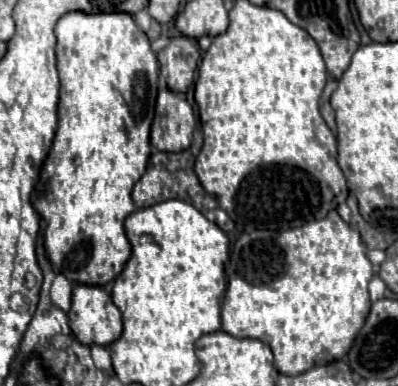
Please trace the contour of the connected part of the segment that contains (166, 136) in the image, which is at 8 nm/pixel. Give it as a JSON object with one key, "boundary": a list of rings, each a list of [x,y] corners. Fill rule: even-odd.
{"boundary":[[[168,89],[158,93],[156,115],[152,123],[150,143],[158,151],[180,153],[186,151],[192,143],[196,119],[188,101]]]}

